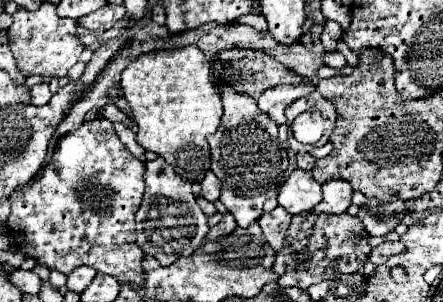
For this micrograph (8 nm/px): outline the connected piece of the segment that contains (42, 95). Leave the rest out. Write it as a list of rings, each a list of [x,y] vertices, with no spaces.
[[[40,84],[40,86],[30,88],[30,96],[32,96],[32,104],[34,106],[42,106],[52,98],[52,92],[50,92],[48,84]]]

